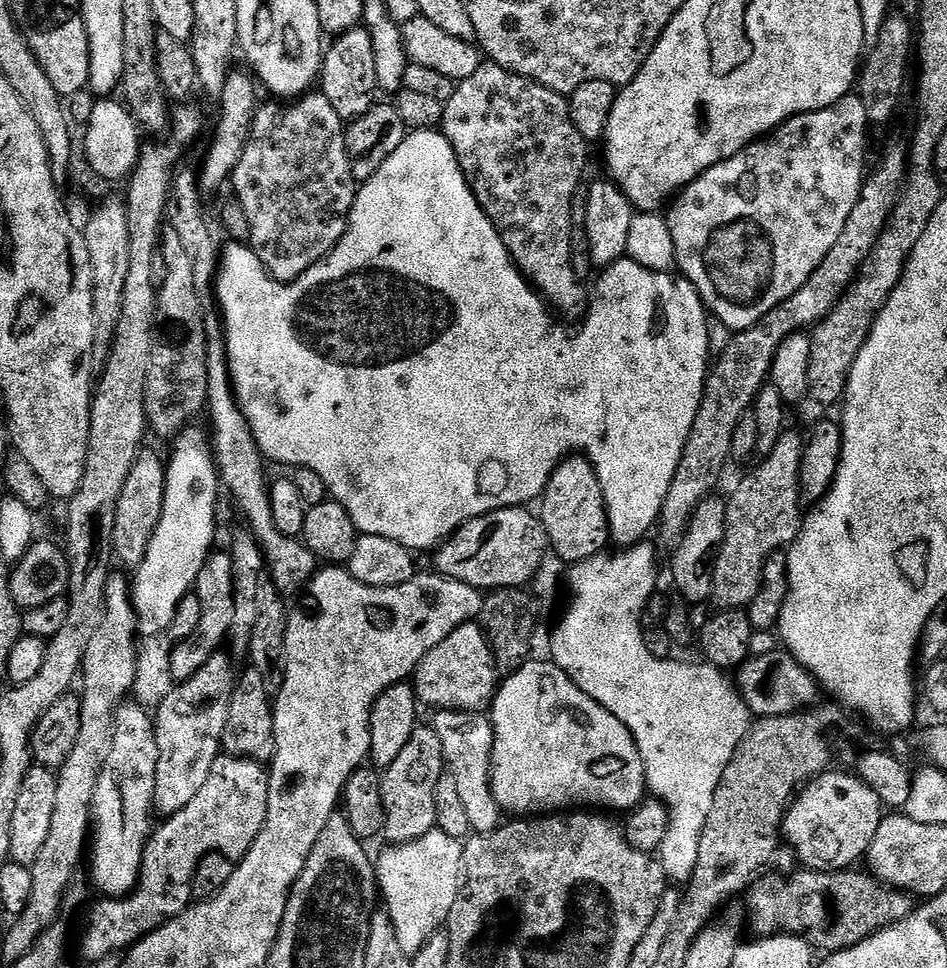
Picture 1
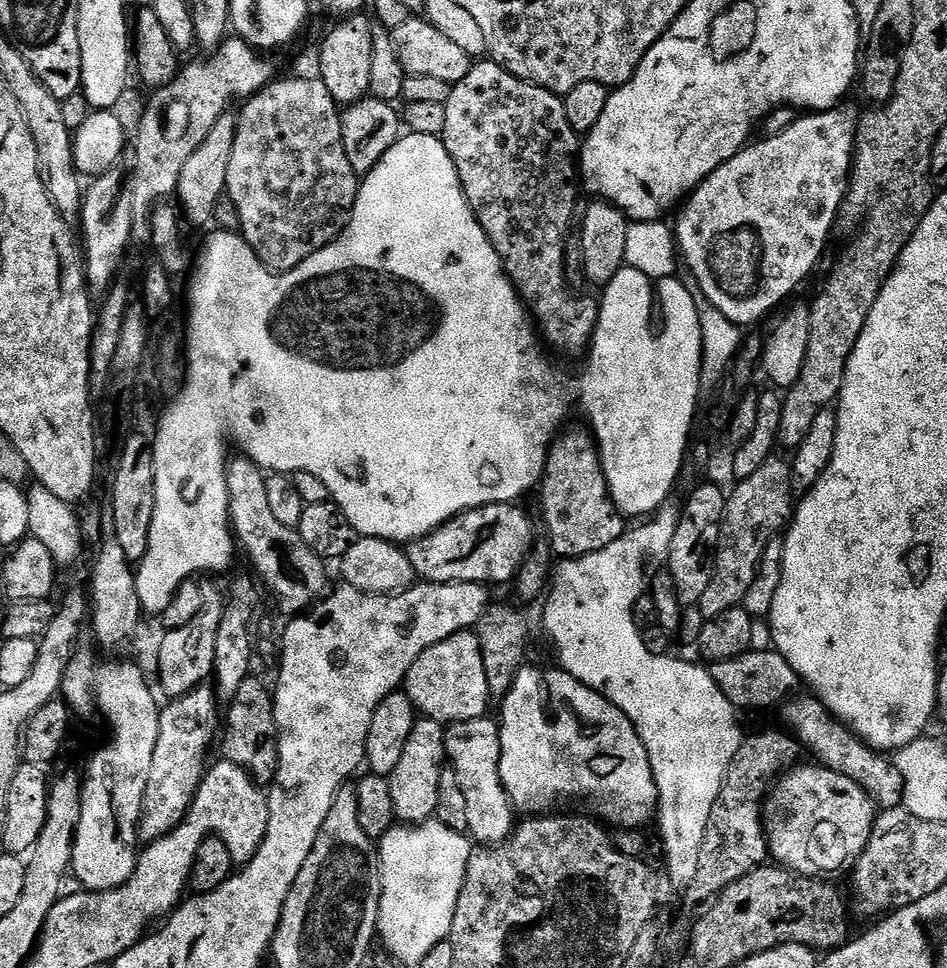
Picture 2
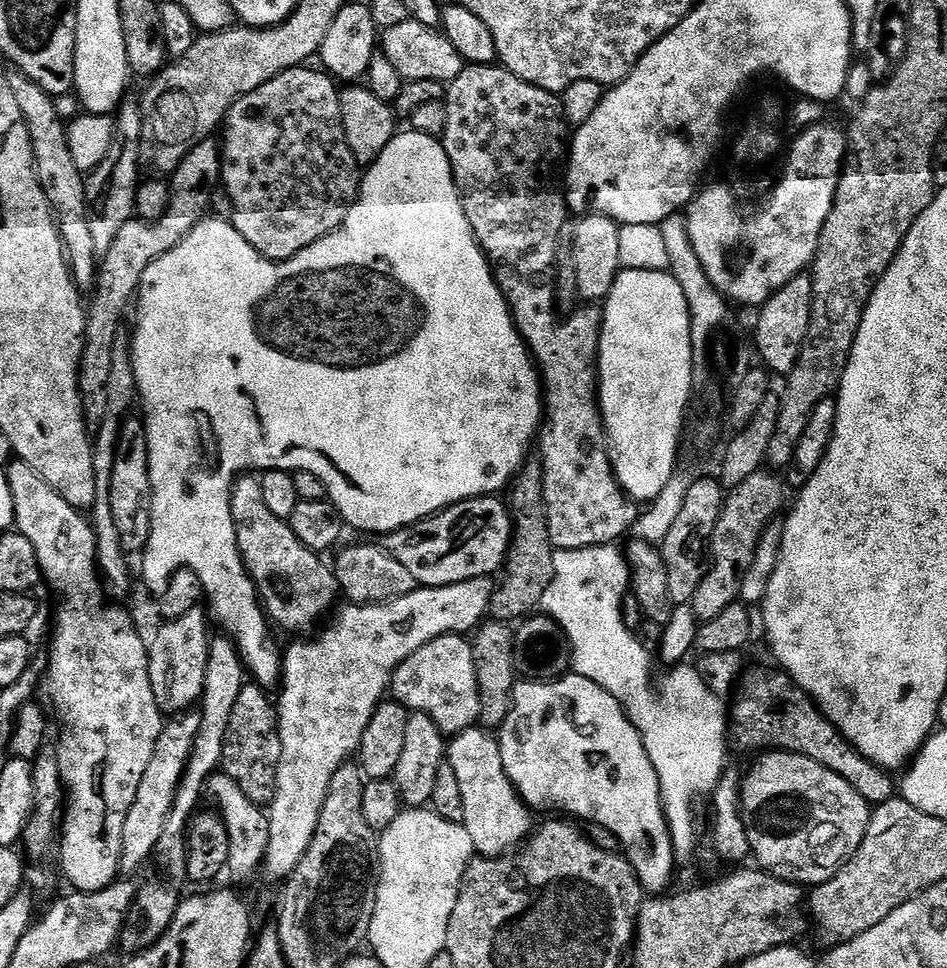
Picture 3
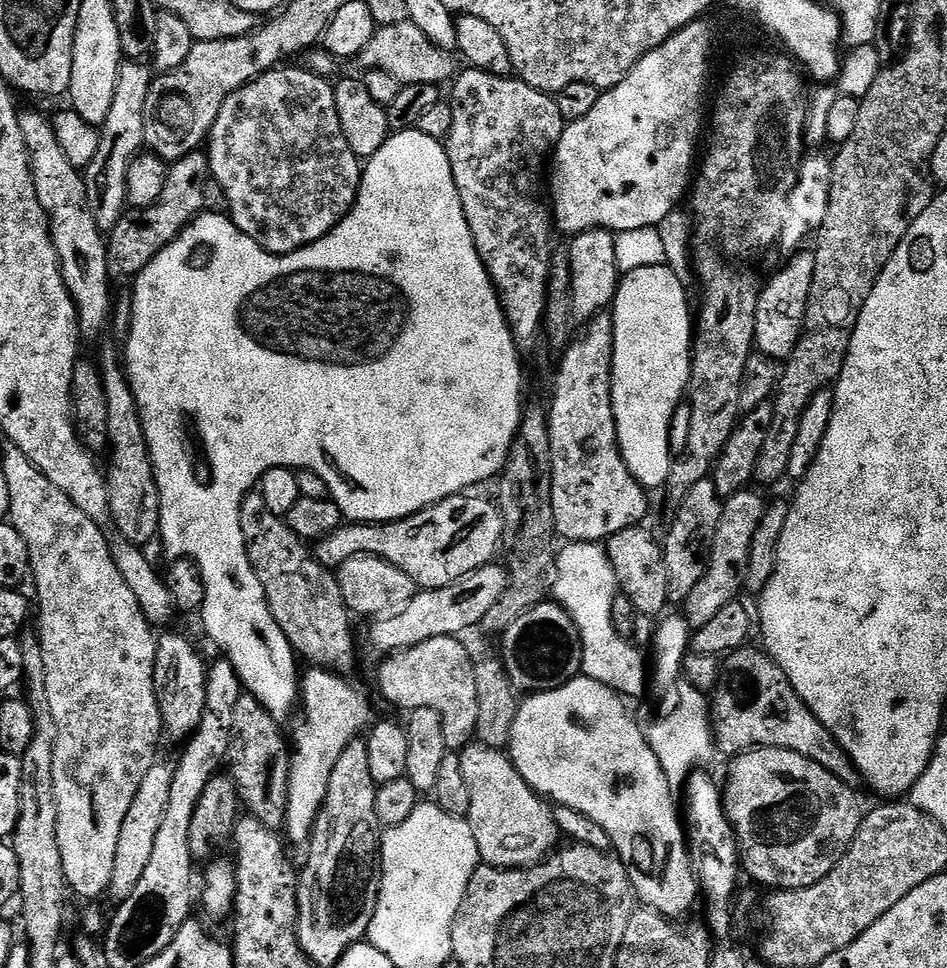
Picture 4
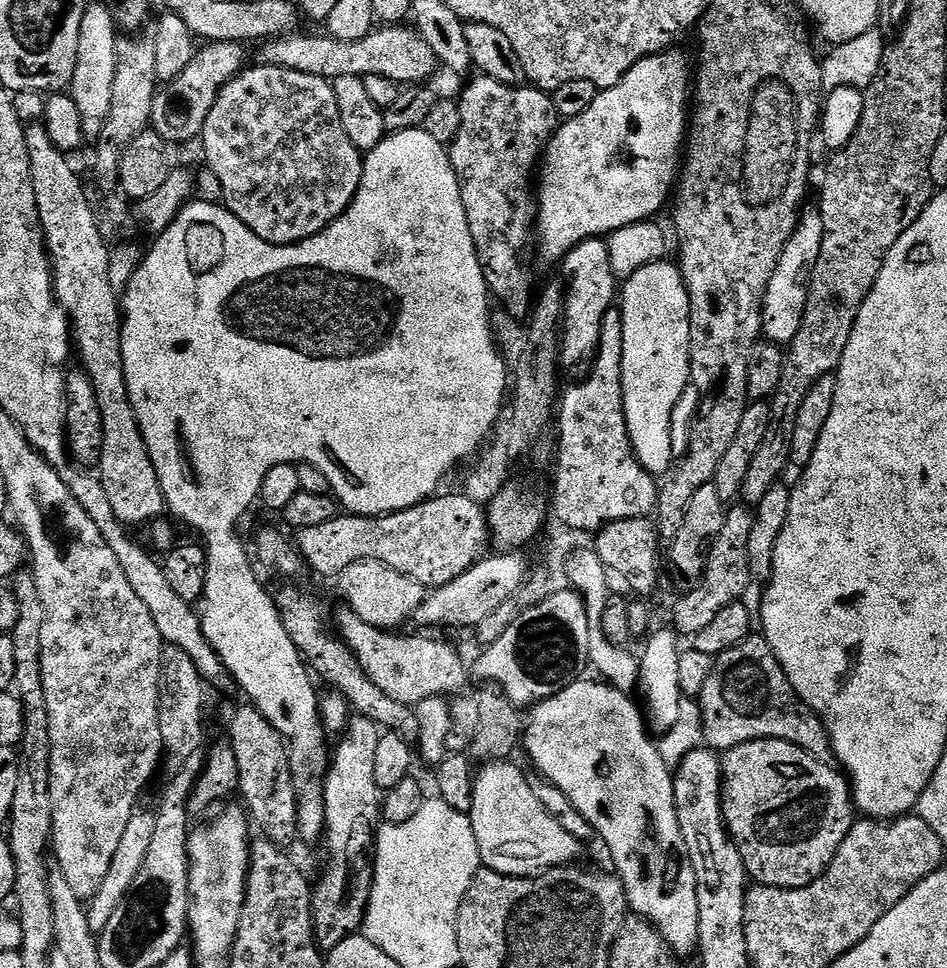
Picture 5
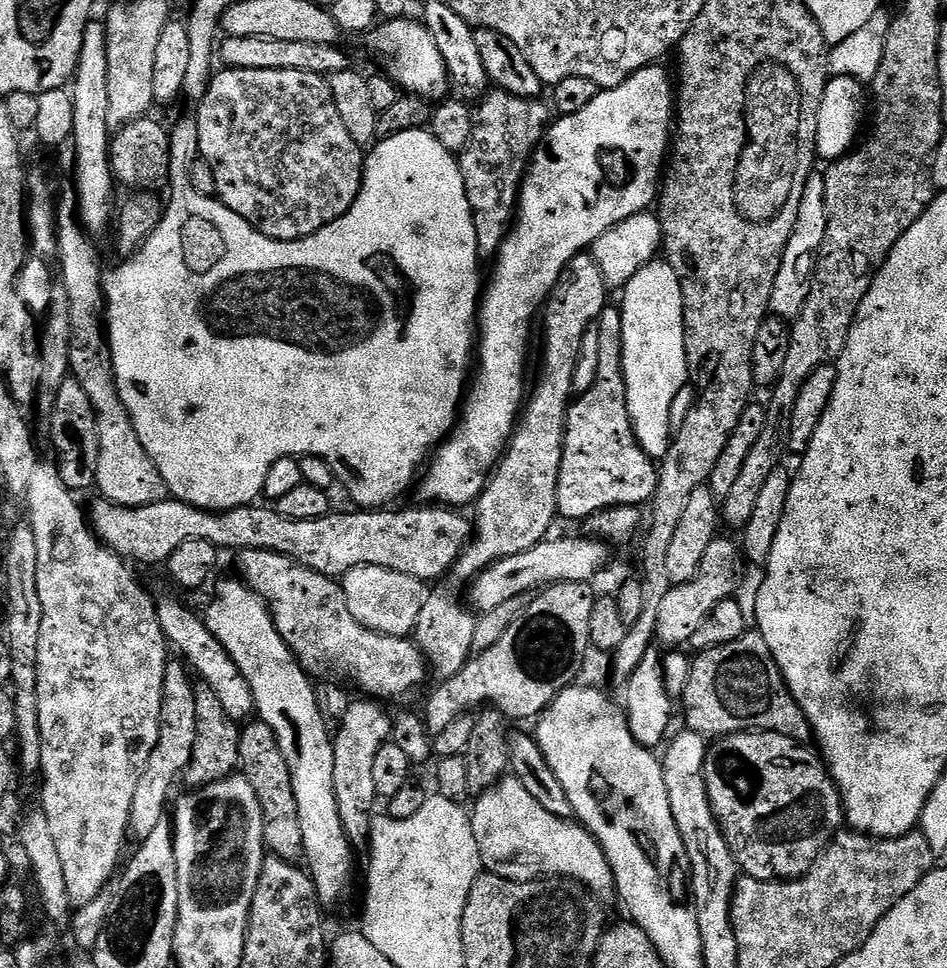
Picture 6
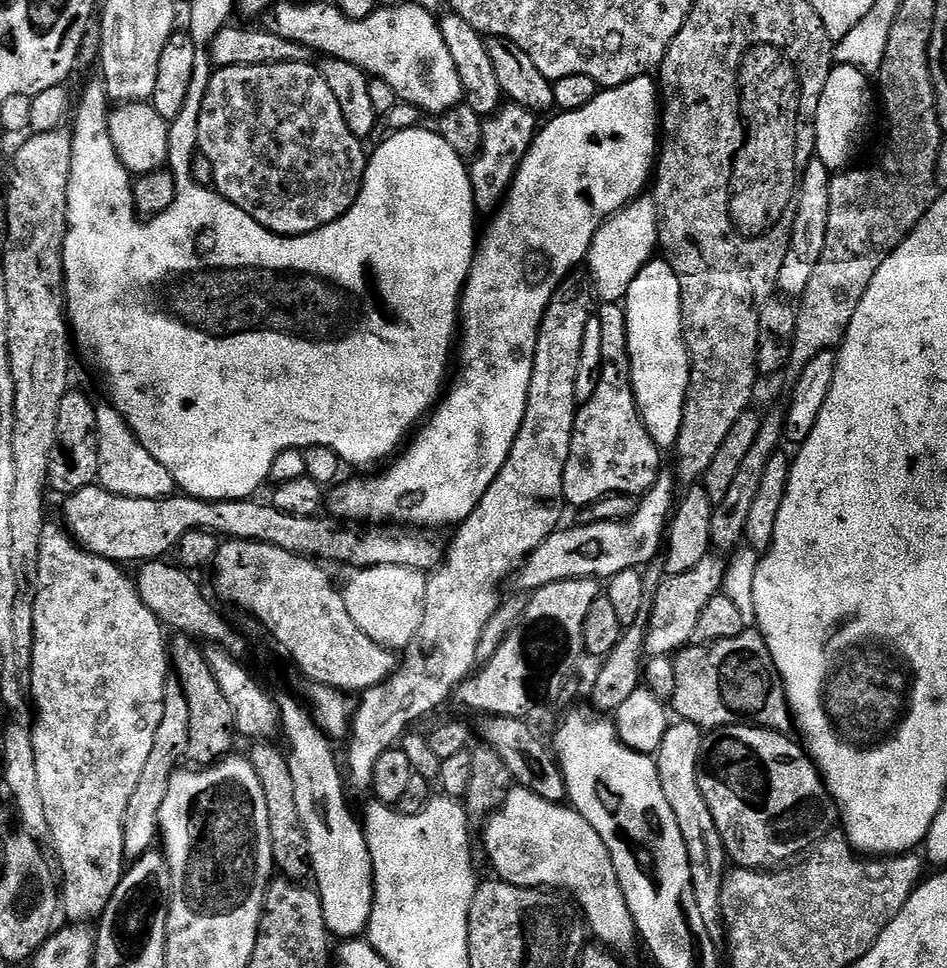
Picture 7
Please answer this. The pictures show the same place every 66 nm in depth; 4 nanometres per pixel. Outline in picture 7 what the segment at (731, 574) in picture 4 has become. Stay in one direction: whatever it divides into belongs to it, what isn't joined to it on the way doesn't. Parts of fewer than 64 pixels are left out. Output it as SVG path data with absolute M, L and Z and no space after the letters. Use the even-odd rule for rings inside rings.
M710 554L702 558L702 562L698 562L692 572L668 576L660 581L660 589L654 594L653 600L656 601L653 604L651 601L650 611L646 616L644 651L649 657L675 654L692 644L694 625L702 615L702 610L706 610L710 598L721 595L725 567L723 555Z

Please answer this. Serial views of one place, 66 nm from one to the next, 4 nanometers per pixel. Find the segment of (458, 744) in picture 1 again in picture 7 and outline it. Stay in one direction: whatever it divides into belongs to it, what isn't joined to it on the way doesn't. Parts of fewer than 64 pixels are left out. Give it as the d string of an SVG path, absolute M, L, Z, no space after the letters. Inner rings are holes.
M516 786L509 791L500 808L488 817L483 828L484 852L496 871L493 873L499 879L519 888L563 890L569 897L577 896L581 904L579 907L588 911L587 931L591 935L593 932L604 943L601 945L617 950L616 948L628 948L632 943L637 943L636 923L630 914L630 906L626 906L626 898L622 894L622 886L618 882L618 874L610 858L610 850L606 850L606 842L598 838L598 830L594 830L594 826L590 826L590 822L586 822L586 818L582 818L582 814L575 808L564 804L551 804L546 802L546 798L538 798L538 794L534 794L530 789Z

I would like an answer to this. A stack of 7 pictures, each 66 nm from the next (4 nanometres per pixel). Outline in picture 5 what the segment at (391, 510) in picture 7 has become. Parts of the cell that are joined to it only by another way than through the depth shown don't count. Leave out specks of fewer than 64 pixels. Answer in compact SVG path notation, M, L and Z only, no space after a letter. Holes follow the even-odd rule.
M677 50L661 52L658 56L647 56L638 62L612 88L597 91L594 103L586 114L578 114L572 120L564 120L552 135L552 140L542 153L542 163L538 168L538 207L536 209L536 227L534 236L540 239L540 256L544 260L563 261L564 255L583 240L595 240L607 237L609 234L622 230L631 224L648 222L664 203L669 203L678 179L678 169L682 164L682 149L686 144L686 133L690 123L690 60Z

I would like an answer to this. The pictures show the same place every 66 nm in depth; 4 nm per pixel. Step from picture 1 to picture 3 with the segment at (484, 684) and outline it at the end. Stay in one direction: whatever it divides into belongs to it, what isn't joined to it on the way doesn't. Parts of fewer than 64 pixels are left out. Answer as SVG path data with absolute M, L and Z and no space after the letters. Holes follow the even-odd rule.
M460 634L434 638L429 644L422 646L422 650L410 654L410 658L400 663L398 670L392 676L390 692L408 709L409 713L421 712L429 716L440 727L445 737L451 738L462 734L468 728L477 727L480 718L480 690L471 643Z

